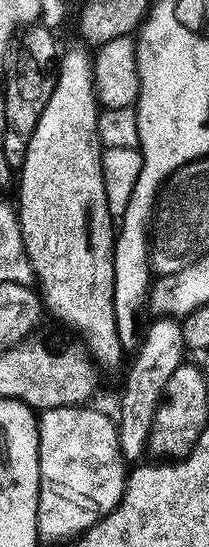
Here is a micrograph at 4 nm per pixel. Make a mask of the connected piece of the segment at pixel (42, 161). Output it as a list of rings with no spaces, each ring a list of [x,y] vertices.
[[[79,47],[68,49],[63,56],[61,53],[57,61],[52,98],[48,98],[48,106],[44,106],[44,114],[40,114],[40,122],[36,122],[36,130],[28,142],[26,157],[16,180],[16,211],[24,250],[30,259],[45,311],[82,335],[81,343],[99,369],[107,368],[114,372],[123,367],[124,357],[113,308],[116,220],[108,208],[102,177],[104,145],[97,132],[100,105],[94,94],[94,62],[91,53],[86,53],[85,47]]]

